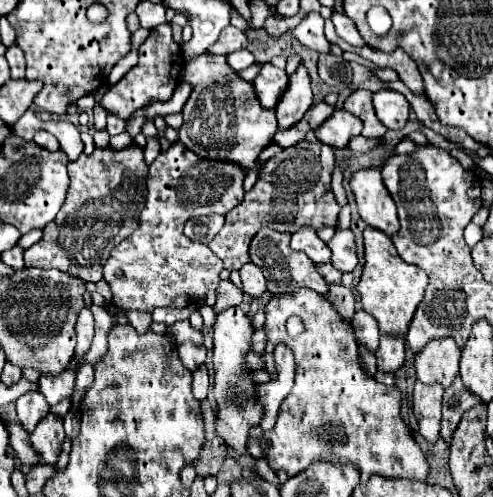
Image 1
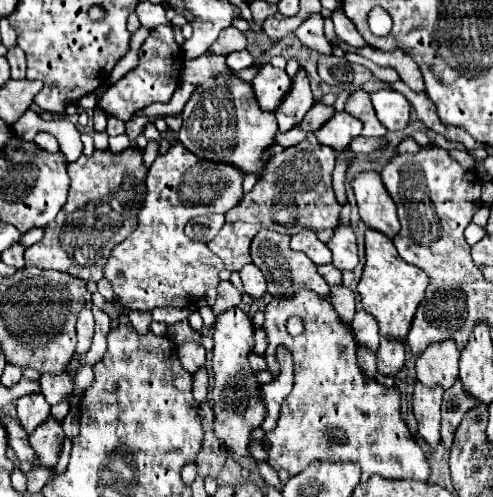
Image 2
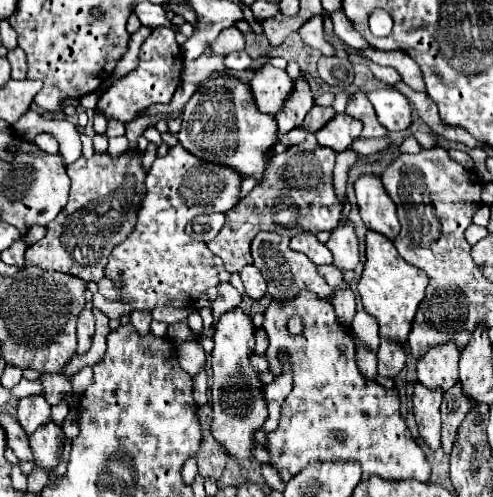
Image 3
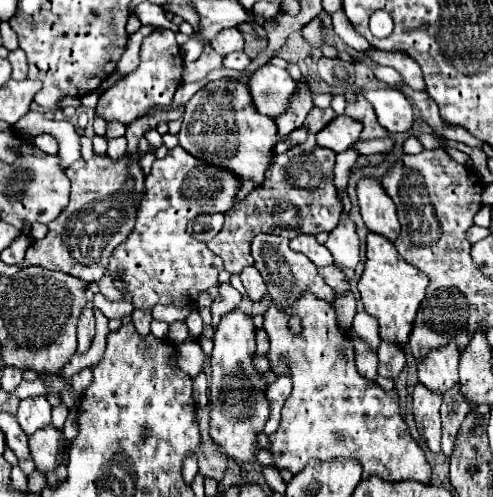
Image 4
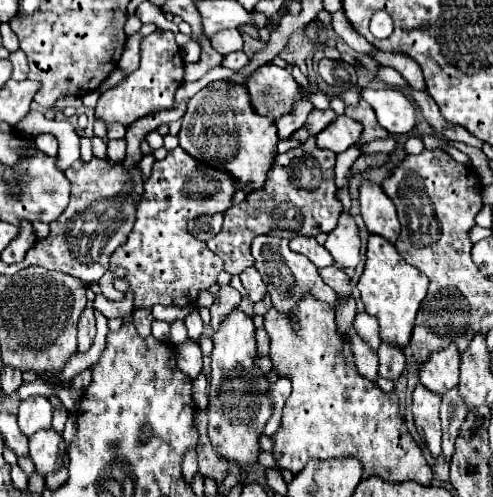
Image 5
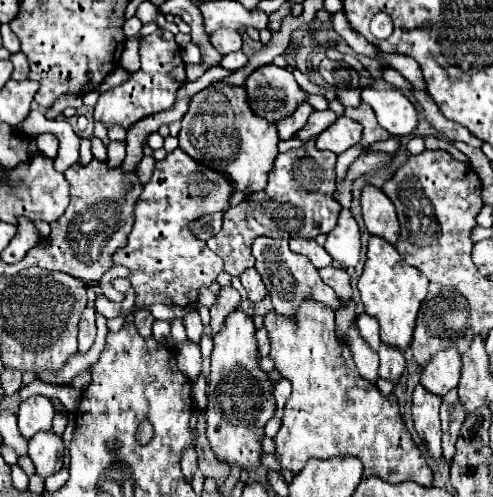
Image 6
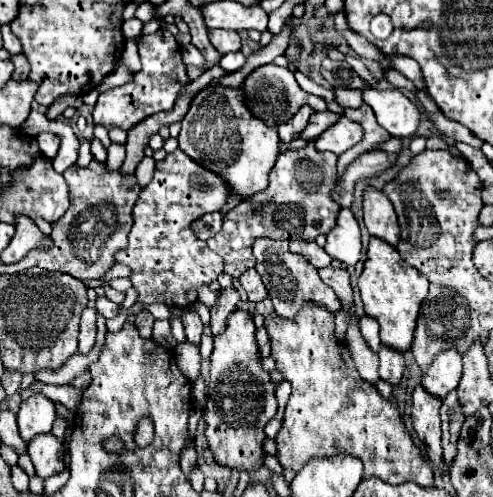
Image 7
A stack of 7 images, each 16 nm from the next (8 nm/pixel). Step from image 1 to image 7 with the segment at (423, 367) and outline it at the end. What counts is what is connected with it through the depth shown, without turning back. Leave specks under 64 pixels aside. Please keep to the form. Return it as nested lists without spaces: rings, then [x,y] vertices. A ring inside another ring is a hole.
[[[448,348],[432,360],[428,370],[422,374],[422,386],[434,394],[434,396],[446,396],[450,390],[454,390],[462,376],[462,358],[456,352],[456,348]]]

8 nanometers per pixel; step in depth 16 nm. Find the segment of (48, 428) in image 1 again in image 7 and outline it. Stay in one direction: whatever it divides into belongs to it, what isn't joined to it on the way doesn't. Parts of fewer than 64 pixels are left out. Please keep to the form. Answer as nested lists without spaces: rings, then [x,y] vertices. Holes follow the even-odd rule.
[[[52,432],[36,436],[32,444],[28,444],[28,454],[36,466],[36,474],[40,478],[48,478],[64,468],[66,446]]]

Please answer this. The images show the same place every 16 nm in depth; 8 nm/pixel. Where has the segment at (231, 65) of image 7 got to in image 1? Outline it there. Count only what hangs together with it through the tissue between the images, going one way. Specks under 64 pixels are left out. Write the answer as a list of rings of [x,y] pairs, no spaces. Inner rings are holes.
[[[250,50],[232,52],[232,54],[228,56],[228,64],[230,64],[236,72],[240,72],[240,70],[248,68],[248,66],[250,66],[250,64],[254,64],[254,62],[256,62],[256,58],[254,58],[254,54],[252,54]]]

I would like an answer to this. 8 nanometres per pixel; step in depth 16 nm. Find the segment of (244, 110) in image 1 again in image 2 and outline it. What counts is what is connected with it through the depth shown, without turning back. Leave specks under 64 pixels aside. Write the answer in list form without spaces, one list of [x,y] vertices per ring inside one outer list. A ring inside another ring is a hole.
[[[210,52],[198,56],[196,60],[184,62],[182,80],[194,84],[196,90],[182,110],[184,124],[178,132],[178,140],[204,160],[240,164],[244,174],[256,172],[260,176],[264,166],[260,154],[272,146],[278,124],[274,112],[264,112],[258,106],[252,84],[240,80],[226,66],[226,56],[216,56]]]

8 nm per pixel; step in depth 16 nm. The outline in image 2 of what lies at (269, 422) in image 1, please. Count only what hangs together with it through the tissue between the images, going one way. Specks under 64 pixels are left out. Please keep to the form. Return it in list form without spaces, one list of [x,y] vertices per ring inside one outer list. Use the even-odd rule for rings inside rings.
[[[279,347],[276,352],[276,360],[280,365],[280,374],[270,384],[260,384],[260,398],[266,406],[266,416],[262,422],[262,430],[268,432],[276,426],[278,412],[282,400],[290,394],[294,384],[294,368],[292,368],[292,354],[284,347]]]

